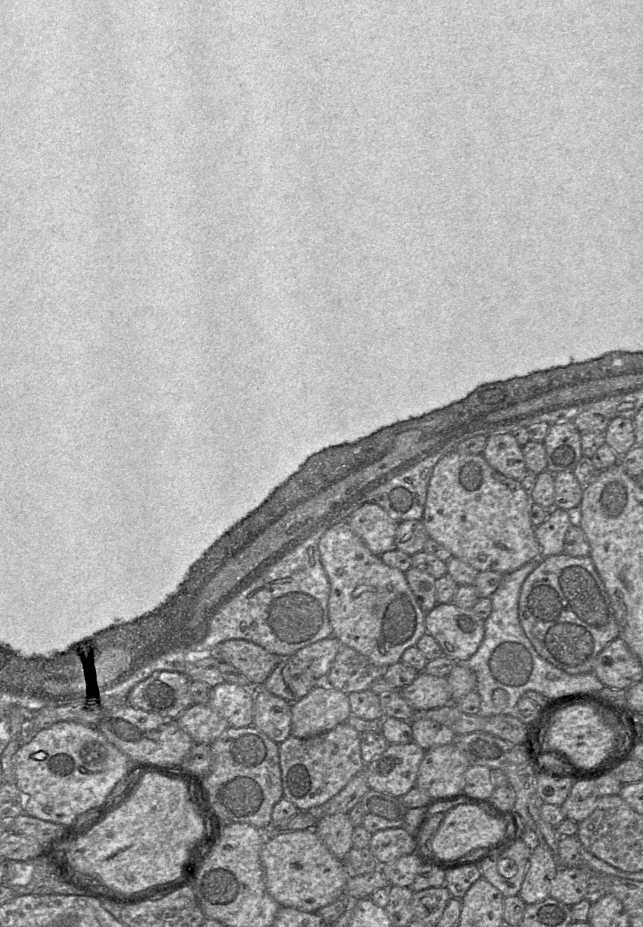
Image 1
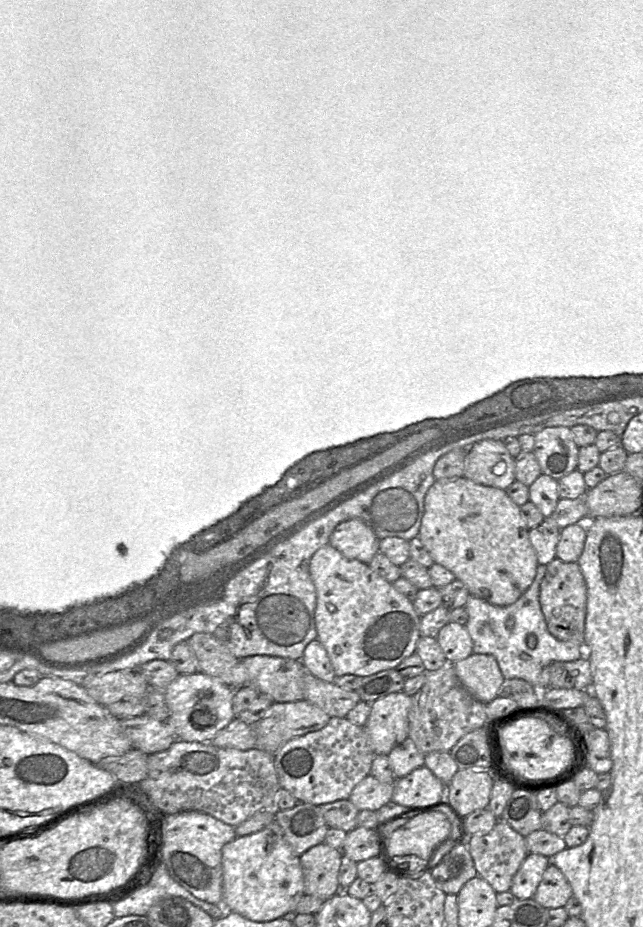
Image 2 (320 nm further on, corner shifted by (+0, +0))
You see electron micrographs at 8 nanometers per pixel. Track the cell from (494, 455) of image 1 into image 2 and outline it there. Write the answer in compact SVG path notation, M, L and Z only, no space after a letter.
M480 441L466 450L464 476L505 490L516 480L515 460L502 441Z

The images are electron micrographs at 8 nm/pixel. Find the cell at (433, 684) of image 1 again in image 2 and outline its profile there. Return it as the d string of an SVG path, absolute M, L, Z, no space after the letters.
M403 690L378 698L364 725L375 755L388 755L409 735L409 712L412 696Z

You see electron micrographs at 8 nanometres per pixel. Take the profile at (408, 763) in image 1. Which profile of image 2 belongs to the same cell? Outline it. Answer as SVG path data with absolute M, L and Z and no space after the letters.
M367 775L352 790L349 800L358 810L376 811L383 805L392 801L394 783L383 783Z

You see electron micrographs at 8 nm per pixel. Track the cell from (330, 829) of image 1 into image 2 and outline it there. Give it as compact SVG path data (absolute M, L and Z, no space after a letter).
M324 842L309 848L300 856L306 895L327 900L341 891L338 873L342 856L341 849Z

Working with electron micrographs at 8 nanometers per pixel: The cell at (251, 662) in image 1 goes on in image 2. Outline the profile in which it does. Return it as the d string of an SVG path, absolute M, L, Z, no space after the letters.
M197 633L187 641L199 664L199 672L219 678L233 689L247 683L247 674L240 660L221 644L214 636Z

